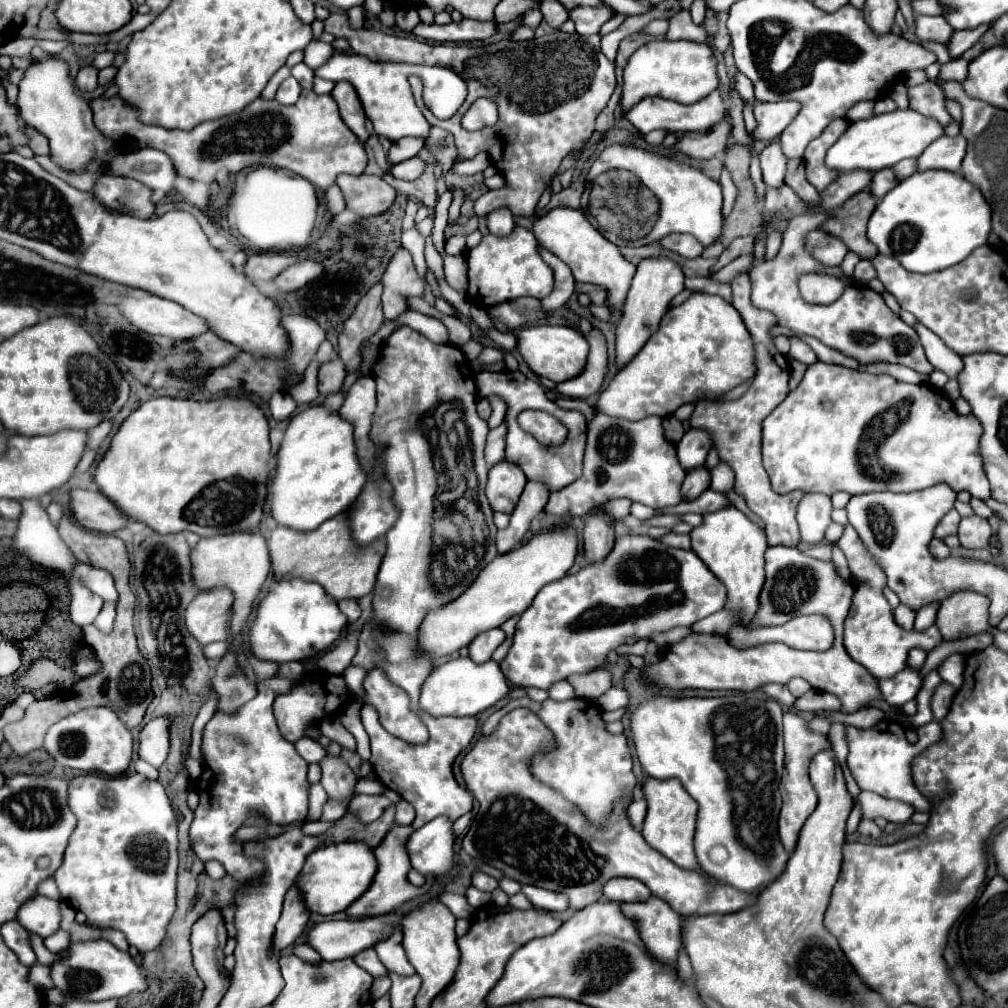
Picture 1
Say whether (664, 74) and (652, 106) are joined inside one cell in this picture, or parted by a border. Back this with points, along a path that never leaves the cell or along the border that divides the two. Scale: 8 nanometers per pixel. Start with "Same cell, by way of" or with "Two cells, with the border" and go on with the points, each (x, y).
Two cells, with the border (624, 114), (629, 110), (629, 107), (634, 106), (635, 103), (648, 96), (659, 96), (688, 105), (703, 100), (717, 89)

